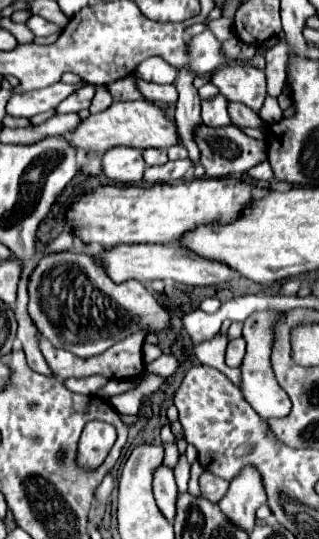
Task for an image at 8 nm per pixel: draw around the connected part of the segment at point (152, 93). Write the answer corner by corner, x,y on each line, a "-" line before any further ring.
136,76
135,78
138,89
146,100
167,104
176,103
178,93
173,84
159,85
151,82
145,82

